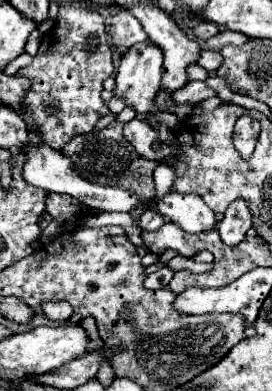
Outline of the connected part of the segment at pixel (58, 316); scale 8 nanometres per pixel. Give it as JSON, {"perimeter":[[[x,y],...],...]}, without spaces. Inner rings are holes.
{"perimeter":[[[44,302],[42,310],[44,310],[44,316],[48,316],[50,320],[58,320],[58,322],[68,320],[68,316],[72,314],[72,306],[68,306],[66,302]]]}

